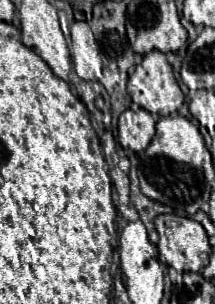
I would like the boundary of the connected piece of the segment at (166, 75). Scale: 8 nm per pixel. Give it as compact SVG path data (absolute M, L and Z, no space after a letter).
M158 50L148 52L134 68L134 74L128 78L128 95L134 104L156 118L174 114L184 102L172 66Z

